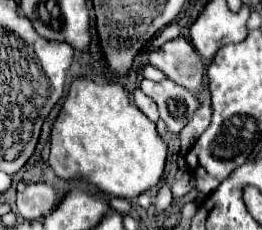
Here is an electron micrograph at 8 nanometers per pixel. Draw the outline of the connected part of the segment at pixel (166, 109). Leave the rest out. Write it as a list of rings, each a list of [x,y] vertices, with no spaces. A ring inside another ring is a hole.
[[[143,80],[141,90],[155,100],[155,104],[159,106],[161,120],[173,134],[179,134],[199,108],[197,98],[187,88],[175,84],[173,80],[163,82]]]

